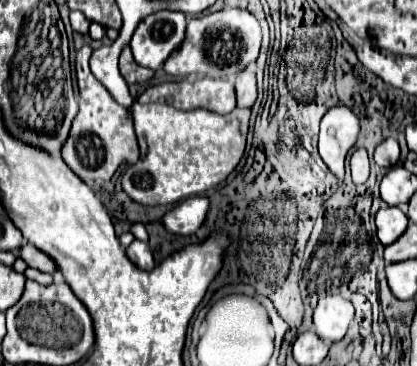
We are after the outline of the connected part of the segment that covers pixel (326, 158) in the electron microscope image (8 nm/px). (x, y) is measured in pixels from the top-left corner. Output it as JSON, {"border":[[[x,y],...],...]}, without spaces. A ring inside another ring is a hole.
{"border":[[[347,106],[331,108],[321,120],[319,154],[327,168],[341,180],[345,174],[345,156],[359,134],[359,118]]]}

